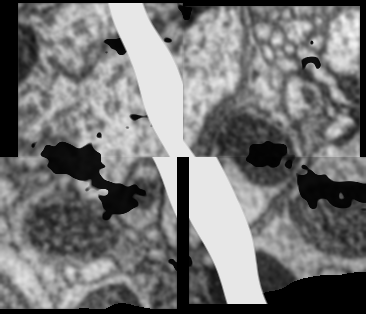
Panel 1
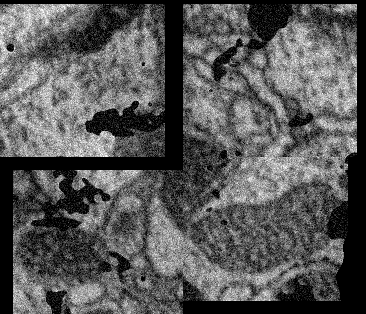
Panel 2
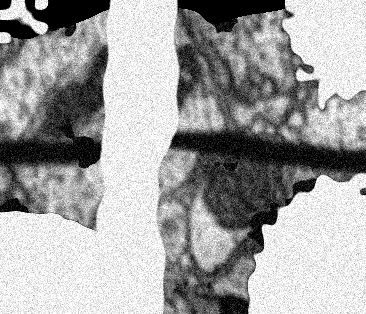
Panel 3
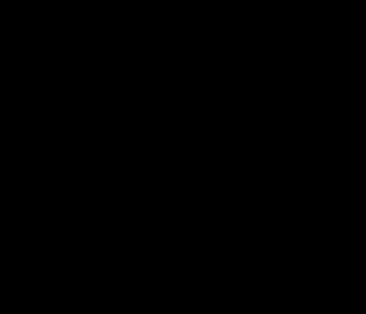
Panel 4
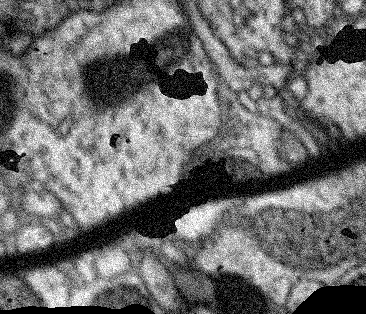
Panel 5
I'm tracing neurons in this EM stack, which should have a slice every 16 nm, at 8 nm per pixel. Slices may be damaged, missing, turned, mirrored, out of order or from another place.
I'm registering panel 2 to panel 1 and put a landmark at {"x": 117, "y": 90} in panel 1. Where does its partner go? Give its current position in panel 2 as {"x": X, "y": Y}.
{"x": 41, "y": 96}

